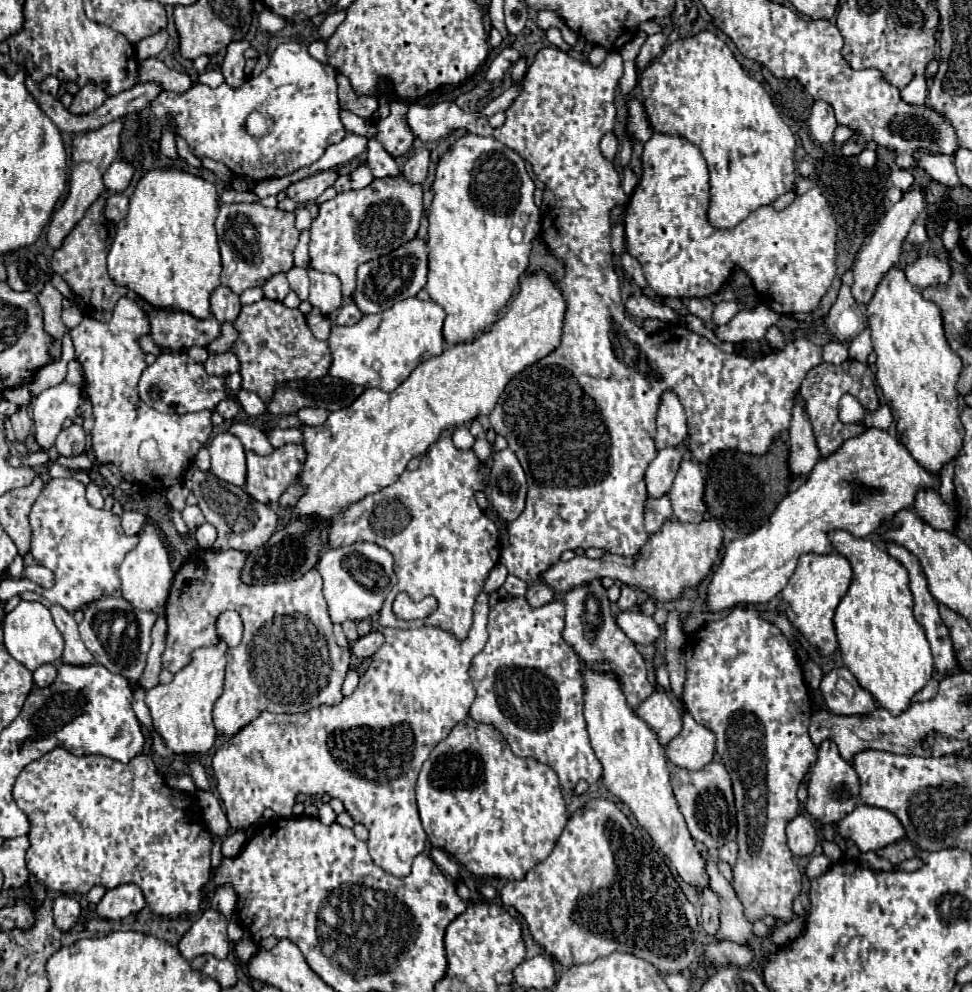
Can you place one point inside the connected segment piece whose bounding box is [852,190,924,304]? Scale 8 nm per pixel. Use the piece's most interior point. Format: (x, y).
(881, 252)

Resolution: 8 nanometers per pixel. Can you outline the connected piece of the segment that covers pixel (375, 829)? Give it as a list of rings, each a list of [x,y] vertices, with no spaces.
[[[480,592],[478,598],[476,598],[476,604],[474,604],[474,622],[472,622],[472,628],[470,628],[470,634],[464,638],[464,640],[456,640],[448,630],[442,630],[438,626],[422,626],[422,628],[414,628],[414,630],[398,630],[398,628],[384,628],[384,638],[386,642],[374,652],[372,656],[372,662],[370,666],[366,668],[366,672],[360,676],[360,684],[358,688],[348,696],[344,698],[340,704],[336,706],[320,706],[320,708],[314,708],[306,714],[272,714],[272,712],[262,712],[256,720],[252,720],[250,724],[246,724],[236,736],[232,736],[226,744],[222,744],[216,754],[214,754],[214,776],[218,780],[218,792],[220,792],[220,798],[224,802],[224,808],[226,808],[226,814],[228,814],[228,822],[234,830],[238,828],[250,828],[258,818],[262,818],[262,812],[264,808],[272,808],[280,818],[290,818],[290,812],[292,812],[292,806],[294,806],[294,798],[296,794],[328,794],[332,798],[340,798],[346,806],[346,810],[352,814],[354,822],[360,822],[368,828],[370,832],[370,838],[368,838],[368,850],[370,850],[370,856],[372,860],[382,868],[386,870],[388,874],[394,874],[394,876],[408,876],[410,874],[410,866],[414,862],[414,858],[424,852],[426,848],[426,832],[422,828],[422,822],[418,818],[418,808],[416,808],[416,794],[414,794],[414,786],[416,786],[416,778],[418,778],[418,772],[422,768],[422,764],[428,760],[432,748],[444,740],[448,736],[448,732],[468,716],[468,710],[470,710],[470,704],[474,702],[476,698],[476,690],[470,682],[470,676],[468,676],[468,668],[470,668],[470,662],[474,658],[474,654],[478,654],[478,650],[482,650],[482,646],[486,644],[486,638],[488,638],[488,630],[486,630],[486,620],[488,620],[488,594]]]

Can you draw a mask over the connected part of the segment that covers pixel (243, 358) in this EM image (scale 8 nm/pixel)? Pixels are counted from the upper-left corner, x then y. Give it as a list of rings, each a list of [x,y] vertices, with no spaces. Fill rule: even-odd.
[[[262,298],[256,304],[242,306],[234,328],[240,334],[236,344],[232,346],[232,352],[240,360],[242,388],[256,392],[264,402],[268,402],[276,386],[286,380],[322,378],[328,374],[328,368],[332,364],[328,342],[318,340],[310,332],[306,316],[300,310],[292,310],[282,302]]]

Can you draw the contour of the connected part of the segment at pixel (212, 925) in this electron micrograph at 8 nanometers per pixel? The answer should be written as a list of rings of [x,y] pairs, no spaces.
[[[206,910],[192,928],[184,934],[178,950],[186,960],[194,960],[202,954],[226,958],[230,952],[230,940],[226,934],[226,918],[216,910]]]

